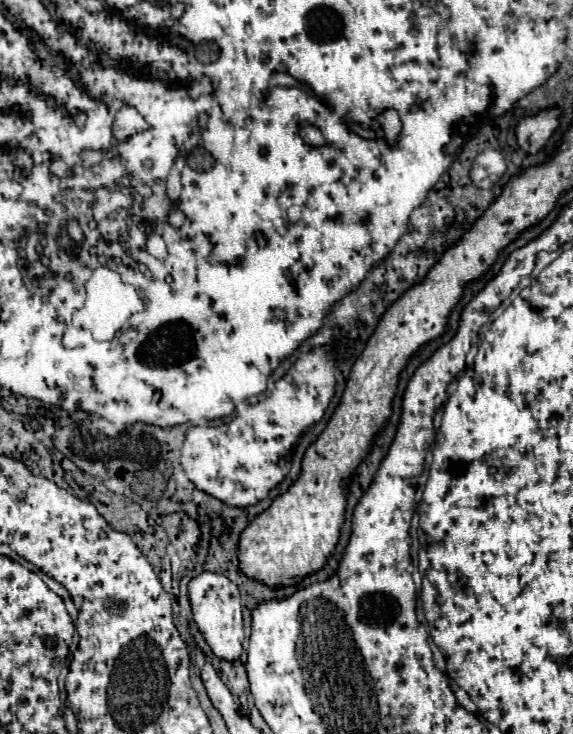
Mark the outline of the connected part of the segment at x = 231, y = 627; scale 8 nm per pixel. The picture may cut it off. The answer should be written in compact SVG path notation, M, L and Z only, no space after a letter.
M202 571L188 583L188 601L192 607L194 621L204 635L206 643L210 645L212 653L220 659L234 661L242 653L242 641L244 641L244 629L242 629L242 605L240 605L240 593L238 587L224 575Z

